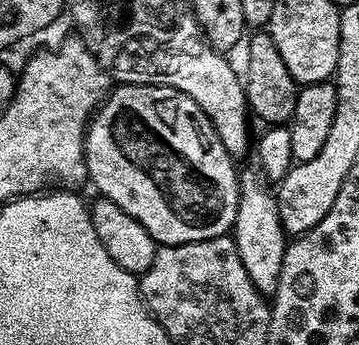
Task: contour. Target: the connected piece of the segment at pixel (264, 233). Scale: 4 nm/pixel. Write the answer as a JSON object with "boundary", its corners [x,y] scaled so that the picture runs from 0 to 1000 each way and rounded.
{"boundary":[[[674,487],[666,501],[671,574],[660,591],[643,684],[666,728],[666,751],[677,751],[677,774],[688,774],[688,797],[699,803],[699,820],[710,826],[716,846],[758,855],[772,846],[777,797],[788,786],[799,678],[777,635],[763,551],[744,533],[735,510],[713,487],[705,490]]]}

